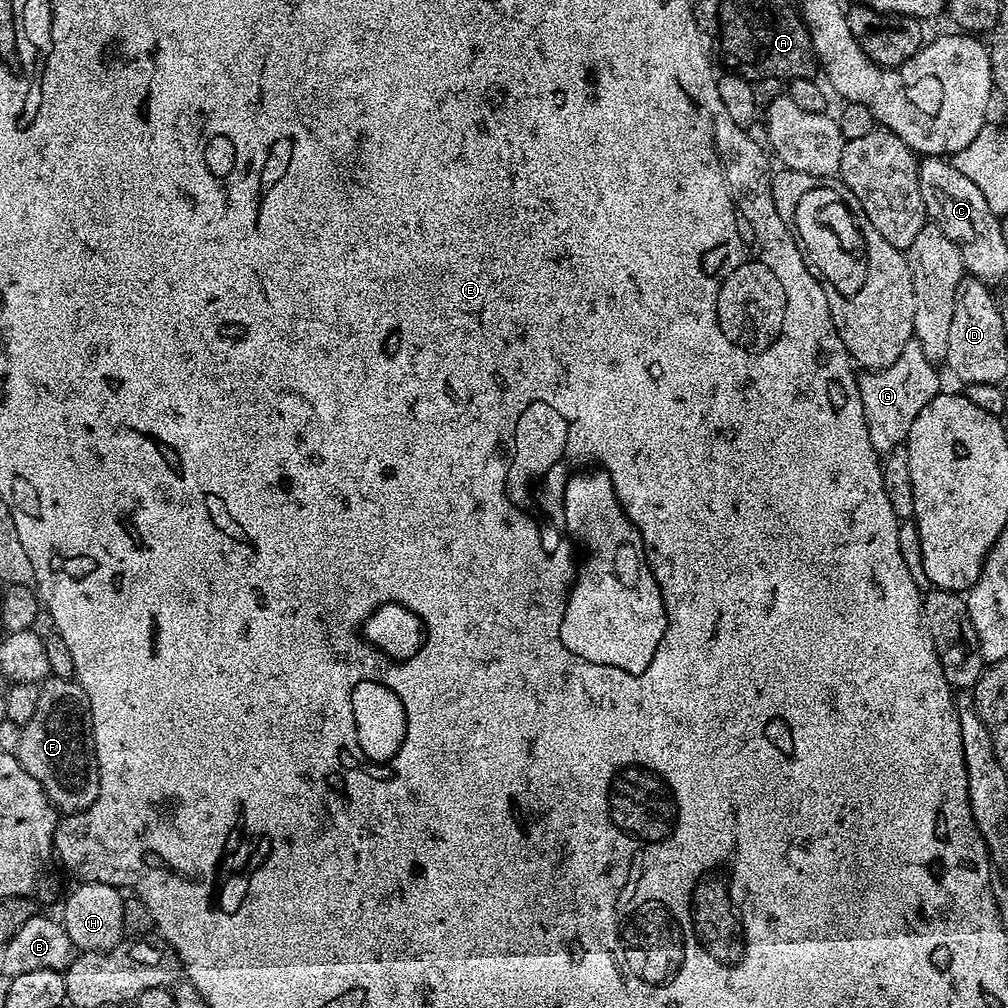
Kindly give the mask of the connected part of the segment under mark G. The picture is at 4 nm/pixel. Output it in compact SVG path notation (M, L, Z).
M915 338L902 346L902 354L890 366L879 370L864 370L859 373L862 410L866 418L866 430L870 430L870 442L877 454L887 454L907 441L910 426L918 418L926 402L941 395L940 376L937 367L922 354Z

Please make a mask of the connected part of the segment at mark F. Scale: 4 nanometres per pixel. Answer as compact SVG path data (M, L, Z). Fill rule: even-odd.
M49 675L40 685L34 718L22 725L19 732L20 741L14 747L14 755L22 770L40 783L57 809L61 813L71 814L89 808L98 798L100 771L86 690L82 690L75 679L63 680Z

